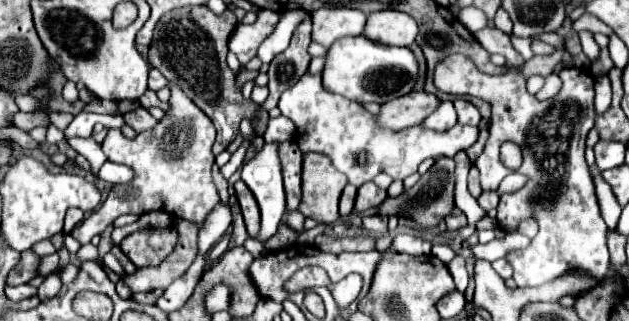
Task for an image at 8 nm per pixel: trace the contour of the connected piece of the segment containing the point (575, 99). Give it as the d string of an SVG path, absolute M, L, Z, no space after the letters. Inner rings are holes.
M487 27L483 31L483 47L489 53L501 53L507 57L509 71L505 75L487 75L479 71L469 57L453 53L437 63L433 83L445 93L469 93L471 97L479 97L491 105L489 139L485 151L475 161L475 167L481 171L483 191L497 191L505 173L509 173L499 159L499 147L505 141L513 141L523 151L523 165L517 171L525 173L529 183L515 193L501 195L497 207L497 221L507 233L513 233L523 219L535 217L539 221L537 239L533 239L527 249L511 251L507 255L515 271L513 279L517 281L517 287L539 287L567 271L585 271L603 283L611 269L605 239L607 225L599 213L595 185L585 161L585 137L595 123L593 77L577 67L563 69L563 87L559 95L549 101L537 101L525 89L525 79L519 73L523 59L513 49L511 37L499 29Z

